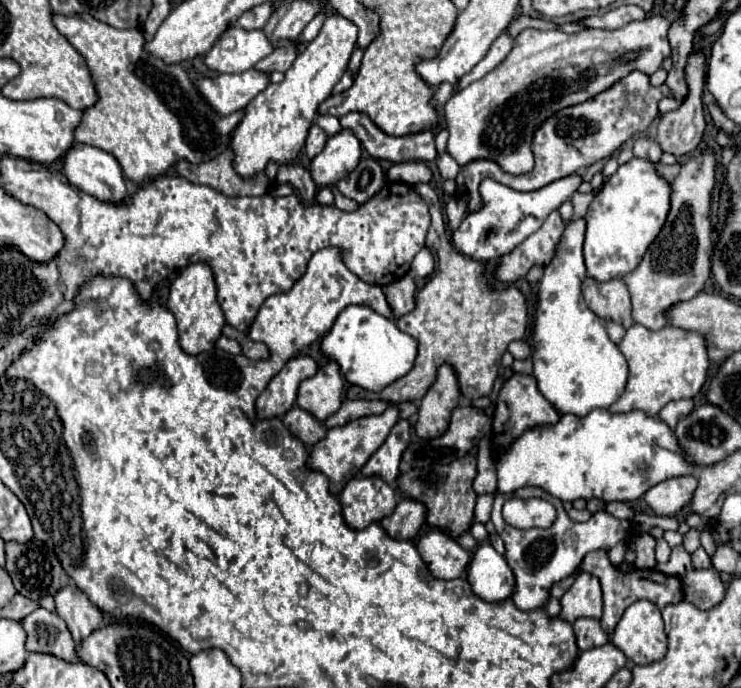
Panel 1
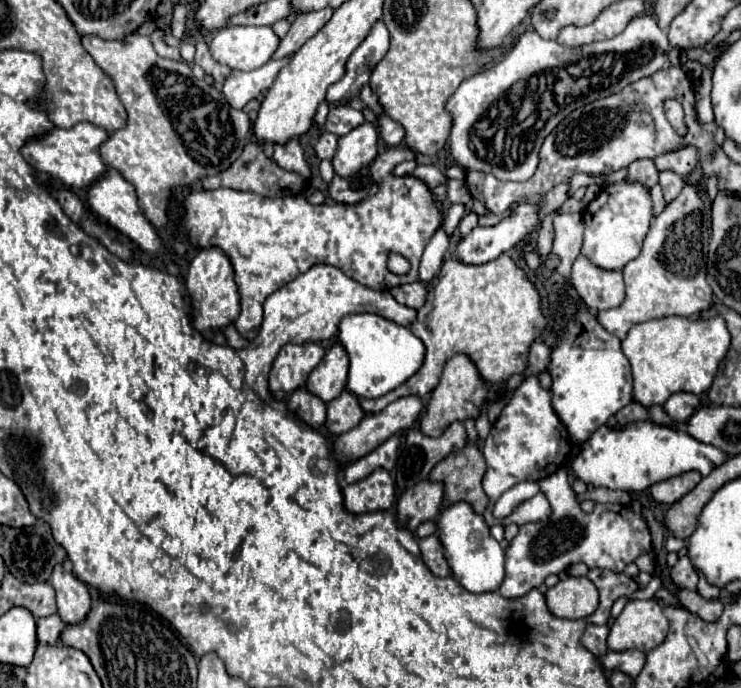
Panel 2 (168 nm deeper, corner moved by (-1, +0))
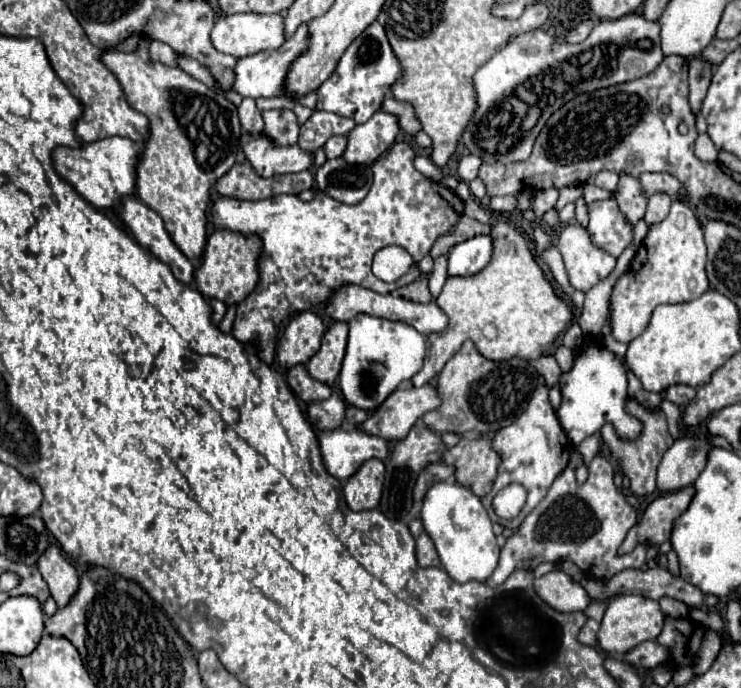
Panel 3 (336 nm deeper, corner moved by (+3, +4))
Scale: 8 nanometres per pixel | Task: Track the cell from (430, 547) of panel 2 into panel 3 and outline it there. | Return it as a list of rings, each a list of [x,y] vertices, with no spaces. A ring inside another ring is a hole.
[[[423,533],[419,539],[417,539],[417,563],[421,567],[439,567],[439,555],[437,555],[437,549],[431,541],[431,537],[427,533]]]

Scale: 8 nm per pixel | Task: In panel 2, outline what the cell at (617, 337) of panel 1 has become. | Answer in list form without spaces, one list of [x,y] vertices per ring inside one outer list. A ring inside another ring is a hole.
[[[685,185],[681,195],[669,203],[659,217],[651,221],[651,229],[643,241],[637,259],[623,267],[625,299],[619,307],[599,311],[599,323],[619,339],[625,339],[629,329],[661,315],[697,315],[713,303],[713,291],[705,279],[707,245],[709,245],[709,215],[693,185]]]

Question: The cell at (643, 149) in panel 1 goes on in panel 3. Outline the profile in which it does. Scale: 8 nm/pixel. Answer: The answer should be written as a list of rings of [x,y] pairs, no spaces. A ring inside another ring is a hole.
[[[619,175],[619,185],[615,191],[615,199],[619,203],[619,209],[625,213],[625,217],[631,223],[637,223],[647,209],[647,195],[641,191],[639,177],[633,175]]]

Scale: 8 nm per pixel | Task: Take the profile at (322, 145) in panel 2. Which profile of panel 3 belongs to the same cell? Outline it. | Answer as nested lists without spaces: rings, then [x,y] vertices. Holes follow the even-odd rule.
[[[333,135],[333,139],[327,139],[327,143],[325,143],[323,149],[325,149],[327,159],[335,159],[335,157],[341,157],[343,155],[345,147],[347,147],[347,137]]]

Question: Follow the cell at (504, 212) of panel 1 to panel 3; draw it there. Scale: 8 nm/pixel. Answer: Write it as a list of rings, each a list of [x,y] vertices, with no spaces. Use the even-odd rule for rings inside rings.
[[[475,235],[465,243],[453,245],[449,251],[449,275],[473,275],[481,271],[491,259],[491,249],[491,235]]]

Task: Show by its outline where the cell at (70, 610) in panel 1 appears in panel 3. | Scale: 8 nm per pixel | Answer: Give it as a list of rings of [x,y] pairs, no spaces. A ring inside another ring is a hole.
[[[49,545],[37,565],[39,565],[39,571],[41,571],[45,583],[49,585],[51,597],[55,599],[57,607],[59,609],[65,607],[69,603],[69,599],[73,599],[73,595],[77,593],[77,587],[79,587],[79,575],[75,571],[75,567],[63,557],[63,553],[57,545]]]

